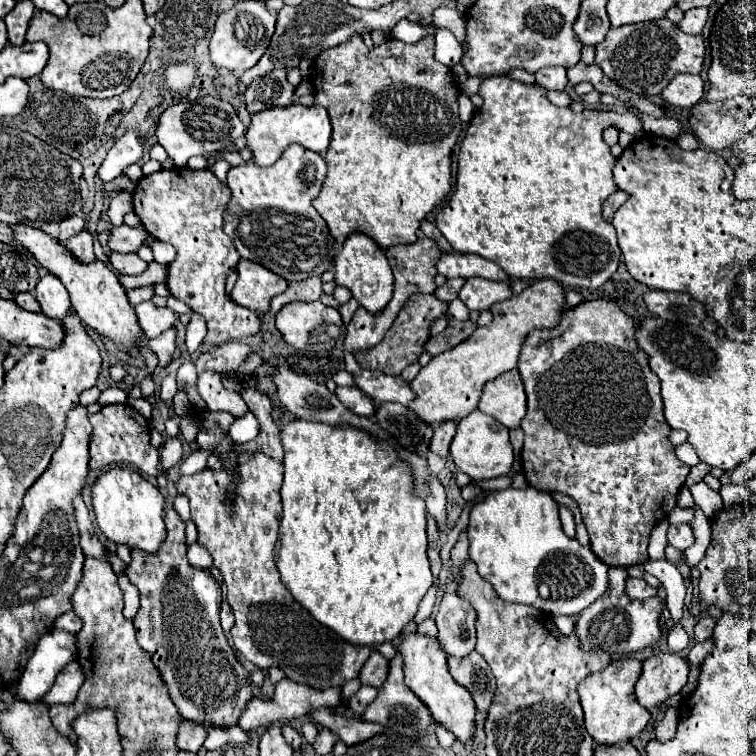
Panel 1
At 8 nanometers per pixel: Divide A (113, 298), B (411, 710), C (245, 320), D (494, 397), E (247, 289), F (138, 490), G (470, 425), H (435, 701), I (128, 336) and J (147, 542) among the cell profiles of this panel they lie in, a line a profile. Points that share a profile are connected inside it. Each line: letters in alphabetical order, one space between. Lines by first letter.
A I
B
C
D
E
F J
G
H

